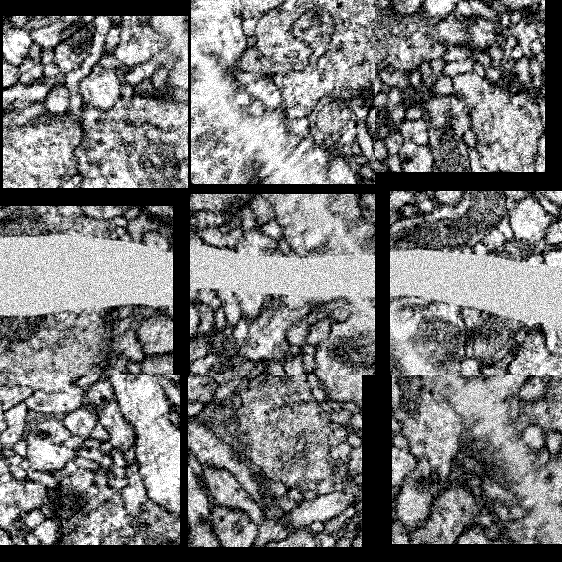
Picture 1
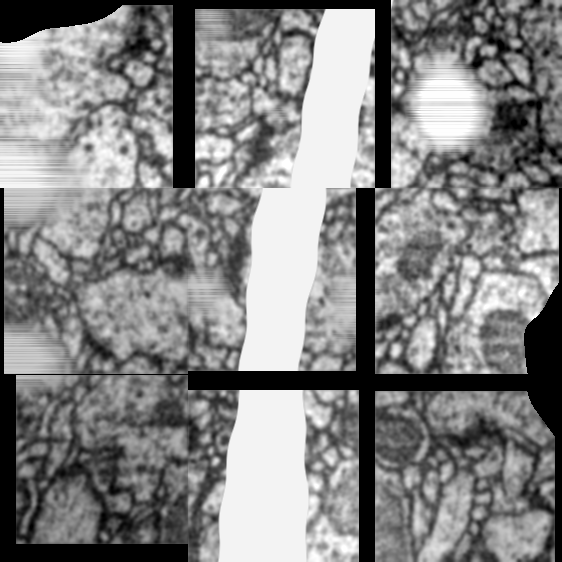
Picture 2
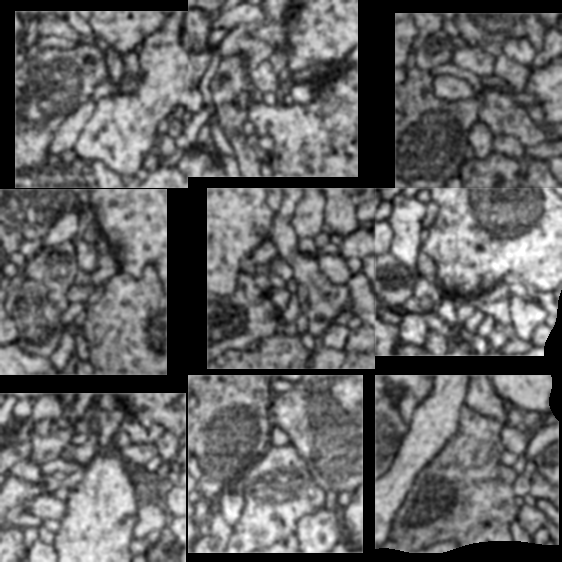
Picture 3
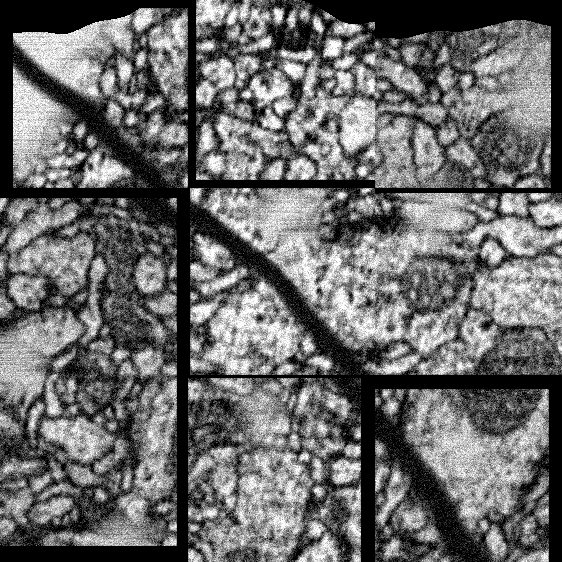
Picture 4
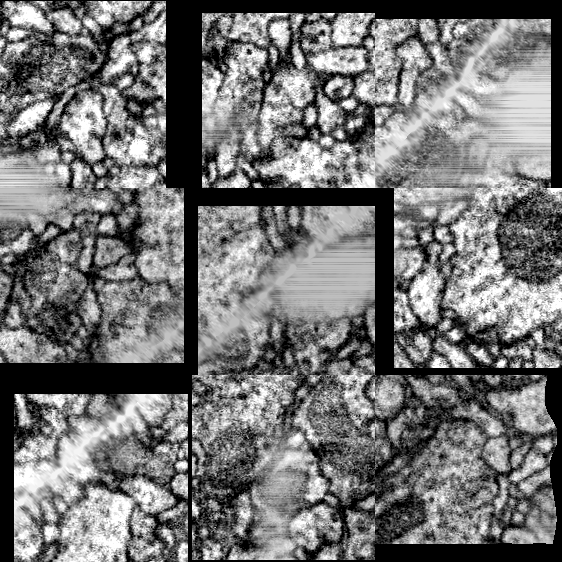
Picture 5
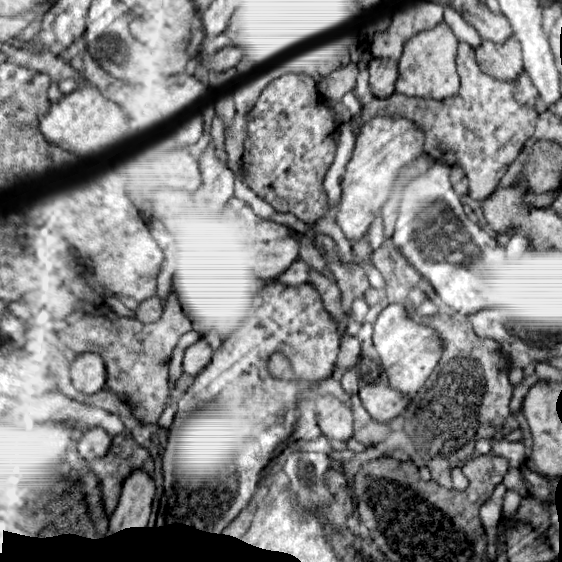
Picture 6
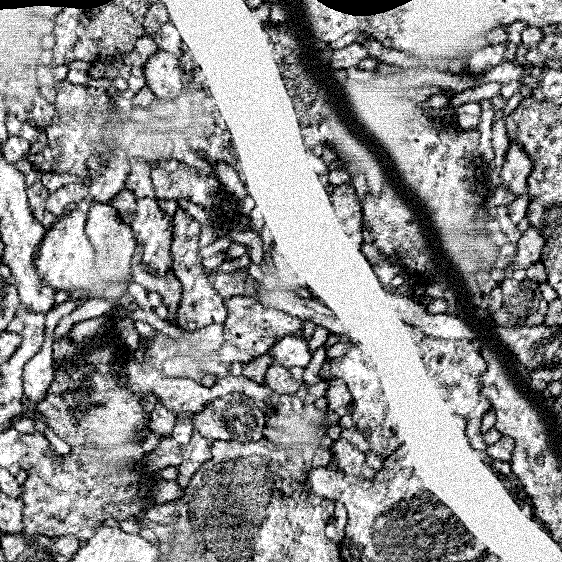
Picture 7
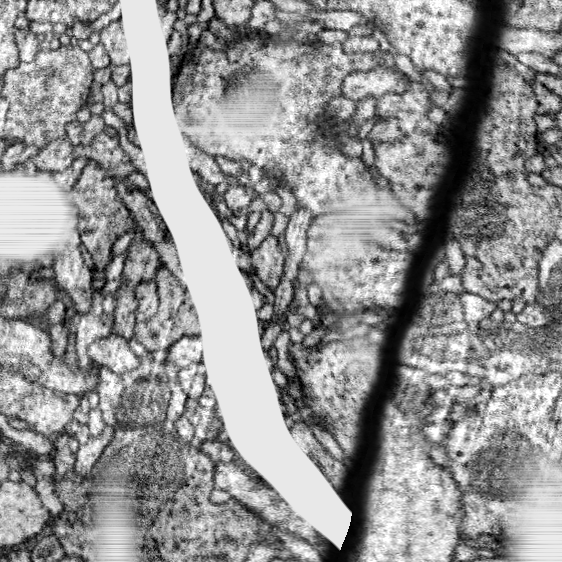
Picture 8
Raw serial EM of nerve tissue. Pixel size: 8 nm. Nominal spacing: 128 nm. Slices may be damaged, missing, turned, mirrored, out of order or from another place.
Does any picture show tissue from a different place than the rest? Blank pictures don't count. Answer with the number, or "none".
6

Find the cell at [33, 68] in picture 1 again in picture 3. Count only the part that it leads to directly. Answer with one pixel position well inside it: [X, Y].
[467, 58]

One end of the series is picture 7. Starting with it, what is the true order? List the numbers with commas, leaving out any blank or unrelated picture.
7, 8, 2, 3, 5, 4, 1

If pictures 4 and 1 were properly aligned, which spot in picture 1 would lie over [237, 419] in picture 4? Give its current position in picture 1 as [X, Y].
[333, 345]

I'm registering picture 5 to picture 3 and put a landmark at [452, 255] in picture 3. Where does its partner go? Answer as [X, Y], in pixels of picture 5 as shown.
[479, 288]

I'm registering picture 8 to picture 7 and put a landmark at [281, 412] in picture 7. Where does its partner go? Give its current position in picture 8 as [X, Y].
[190, 410]

